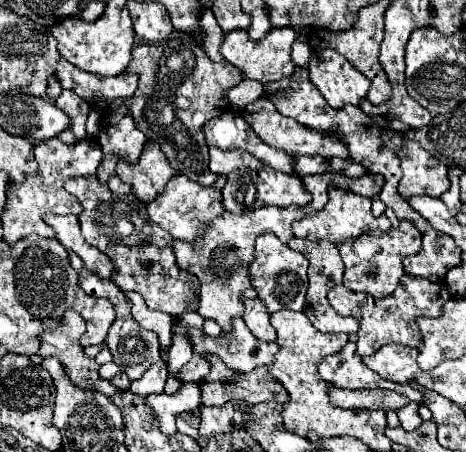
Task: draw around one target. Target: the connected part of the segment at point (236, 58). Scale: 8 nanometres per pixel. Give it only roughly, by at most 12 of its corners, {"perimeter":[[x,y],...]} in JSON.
{"perimeter":[[275,28],[259,42],[225,34],[221,56],[245,78],[293,74],[297,32]]}

